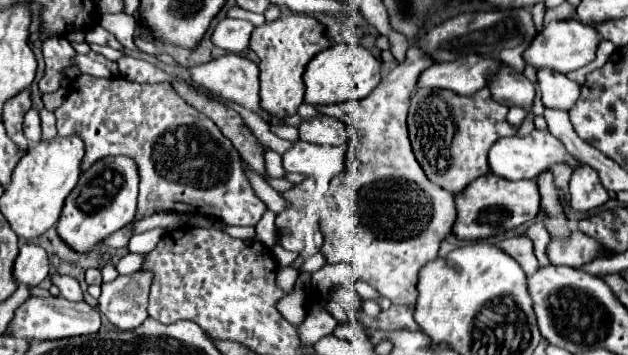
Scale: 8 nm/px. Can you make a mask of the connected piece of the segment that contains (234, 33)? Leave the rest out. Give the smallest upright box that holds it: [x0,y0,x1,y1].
[212,18,254,52]

